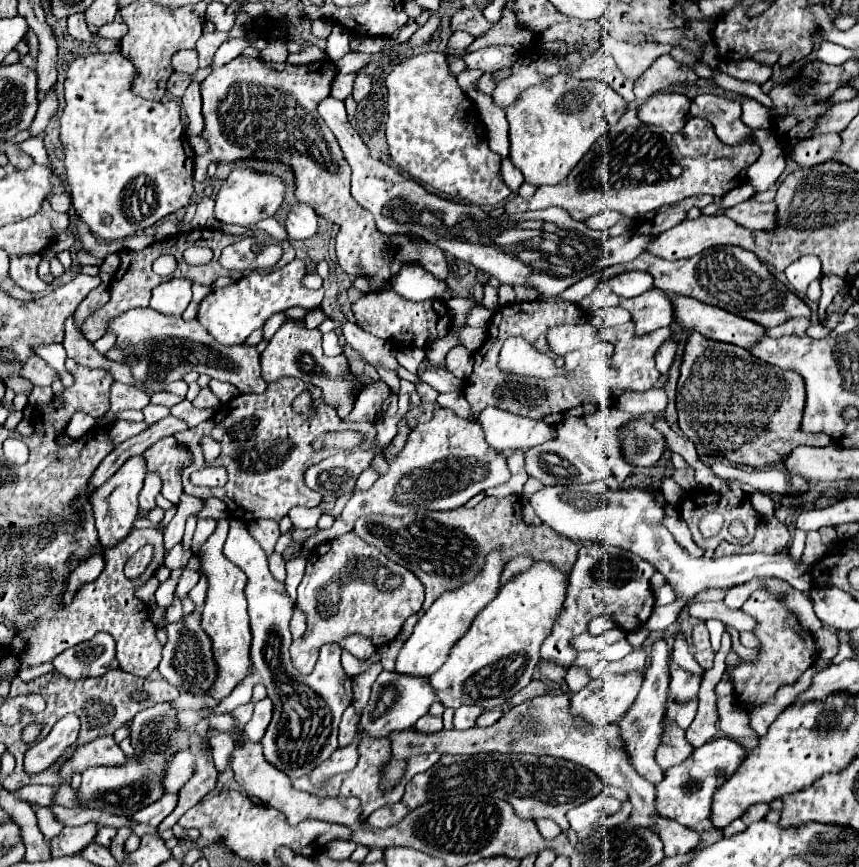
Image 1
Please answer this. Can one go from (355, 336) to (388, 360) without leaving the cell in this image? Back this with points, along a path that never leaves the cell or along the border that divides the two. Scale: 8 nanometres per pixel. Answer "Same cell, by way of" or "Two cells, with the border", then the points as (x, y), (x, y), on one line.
Same cell, by way of (373, 342)

